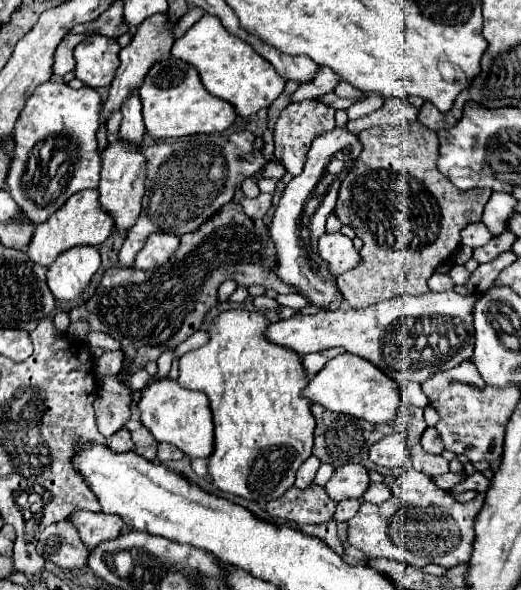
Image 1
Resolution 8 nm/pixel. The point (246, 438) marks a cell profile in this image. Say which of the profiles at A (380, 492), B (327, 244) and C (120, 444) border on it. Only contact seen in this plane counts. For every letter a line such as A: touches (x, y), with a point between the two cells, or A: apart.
A: apart
B: apart
C: apart

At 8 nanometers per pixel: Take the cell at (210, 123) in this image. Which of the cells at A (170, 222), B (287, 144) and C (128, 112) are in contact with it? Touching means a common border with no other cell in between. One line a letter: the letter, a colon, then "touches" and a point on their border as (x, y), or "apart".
A: touches (199, 133)
B: apart
C: touches (141, 110)

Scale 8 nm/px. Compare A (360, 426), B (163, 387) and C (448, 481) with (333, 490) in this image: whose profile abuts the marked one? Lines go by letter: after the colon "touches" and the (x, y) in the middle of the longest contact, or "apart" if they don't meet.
A: touches (353, 462)
B: apart
C: apart

